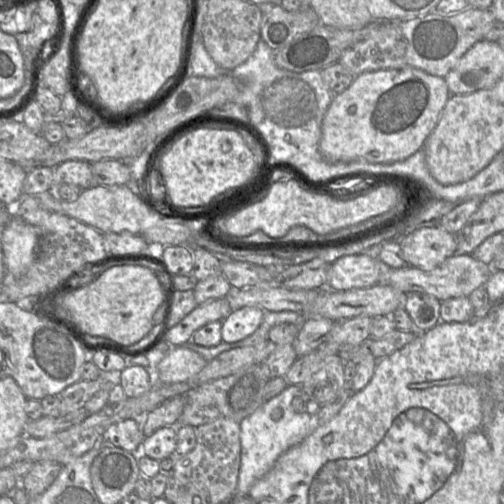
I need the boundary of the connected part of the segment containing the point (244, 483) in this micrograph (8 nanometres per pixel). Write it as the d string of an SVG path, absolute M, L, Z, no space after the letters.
M288 385L280 394L265 402L255 412L239 422L241 463L234 498L240 498L246 494L257 480L273 468L280 455L301 443L319 426L317 415L294 411L292 400L297 396L301 396L306 404L310 400L300 385Z

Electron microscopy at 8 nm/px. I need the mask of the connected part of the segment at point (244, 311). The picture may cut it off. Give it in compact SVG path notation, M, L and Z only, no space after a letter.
M245 306L232 311L222 321L222 341L233 343L252 335L262 323L264 310Z

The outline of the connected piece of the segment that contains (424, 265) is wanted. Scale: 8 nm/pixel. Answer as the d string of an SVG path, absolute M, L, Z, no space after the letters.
M423 226L399 240L407 265L429 271L457 252L455 234L440 226Z

